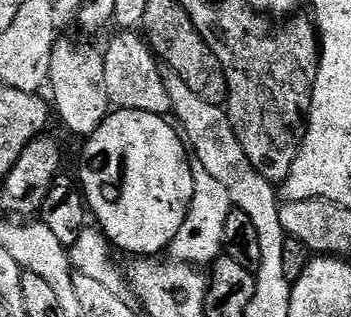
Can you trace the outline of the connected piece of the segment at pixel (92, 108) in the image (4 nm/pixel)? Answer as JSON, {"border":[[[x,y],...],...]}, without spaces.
{"border":[[[58,41],[52,50],[48,83],[58,119],[60,116],[66,128],[80,138],[95,133],[97,126],[110,115],[112,102],[106,89],[104,60],[99,50]]]}

